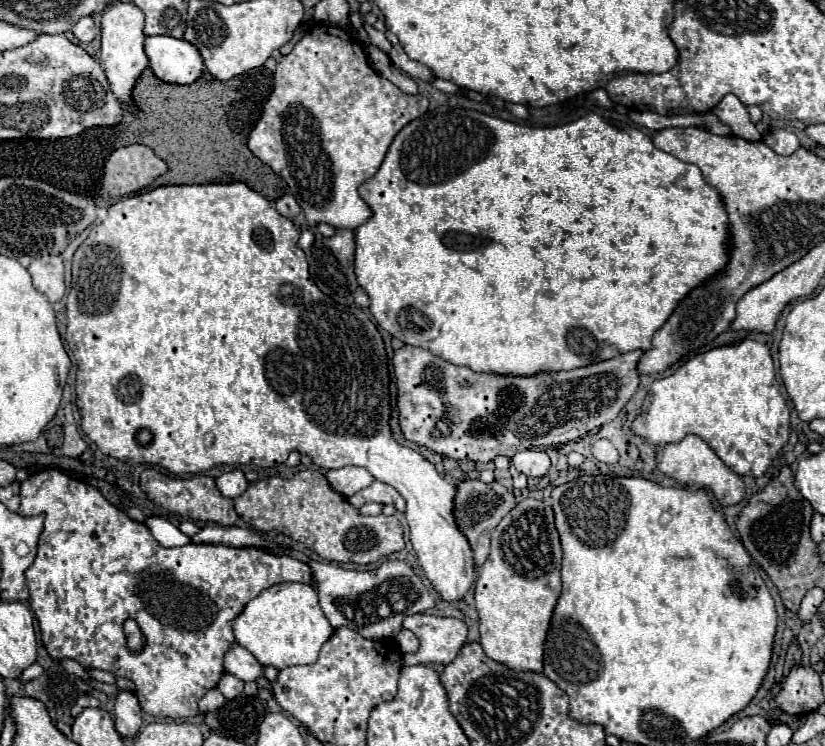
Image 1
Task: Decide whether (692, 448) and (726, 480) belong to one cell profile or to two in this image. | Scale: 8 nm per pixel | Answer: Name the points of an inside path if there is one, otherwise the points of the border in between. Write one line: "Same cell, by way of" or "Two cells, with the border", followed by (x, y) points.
Same cell, by way of (703, 471)

